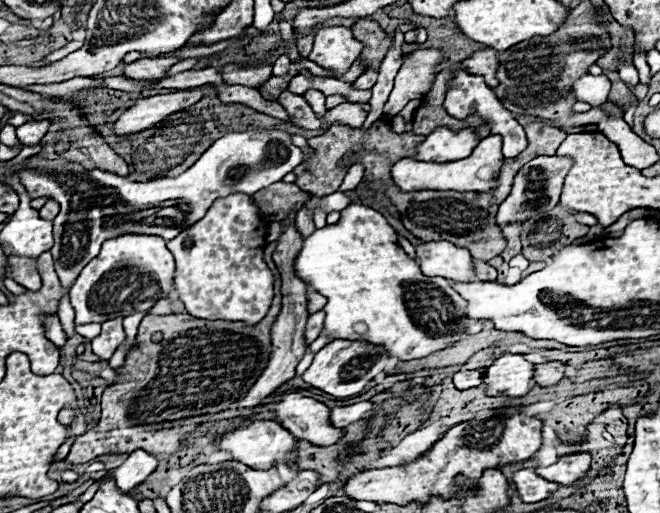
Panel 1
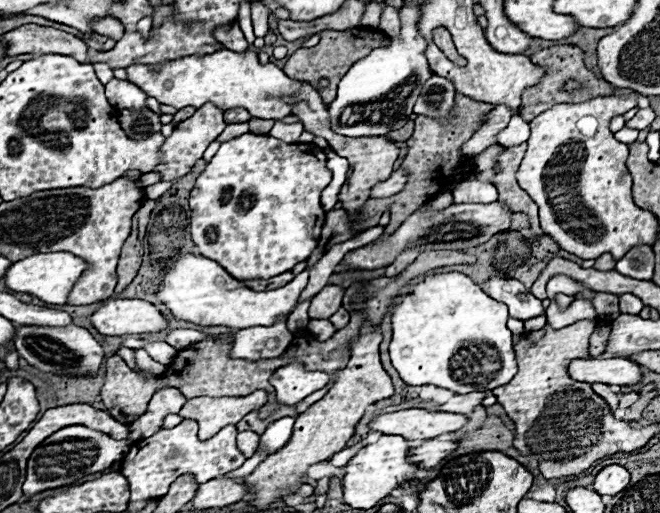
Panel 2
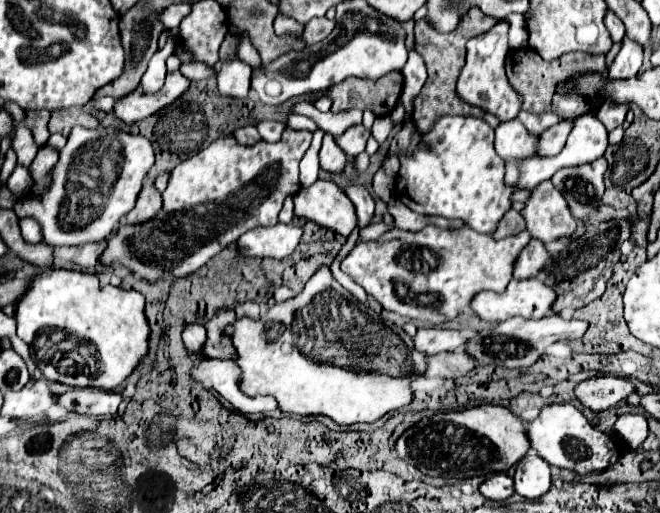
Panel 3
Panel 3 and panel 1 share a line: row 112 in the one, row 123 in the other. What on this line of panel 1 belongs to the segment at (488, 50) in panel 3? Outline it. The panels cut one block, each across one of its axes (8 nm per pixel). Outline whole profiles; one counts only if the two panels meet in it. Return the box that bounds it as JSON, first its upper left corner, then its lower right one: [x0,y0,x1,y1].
[444,70,528,158]

